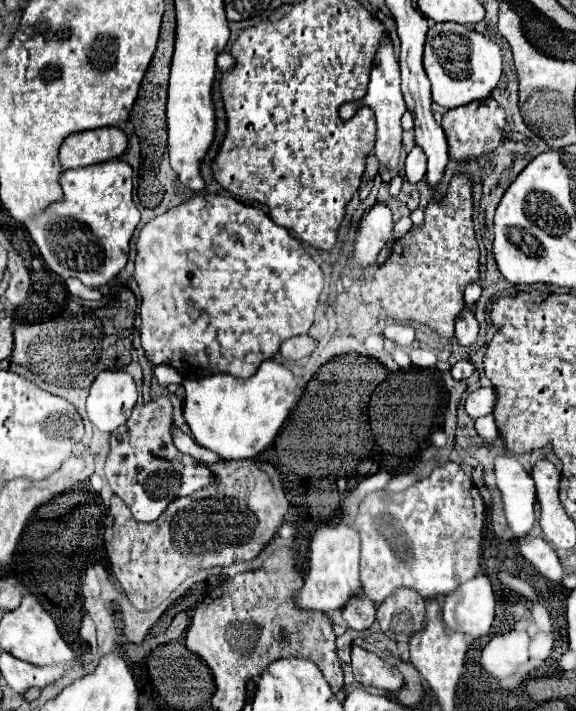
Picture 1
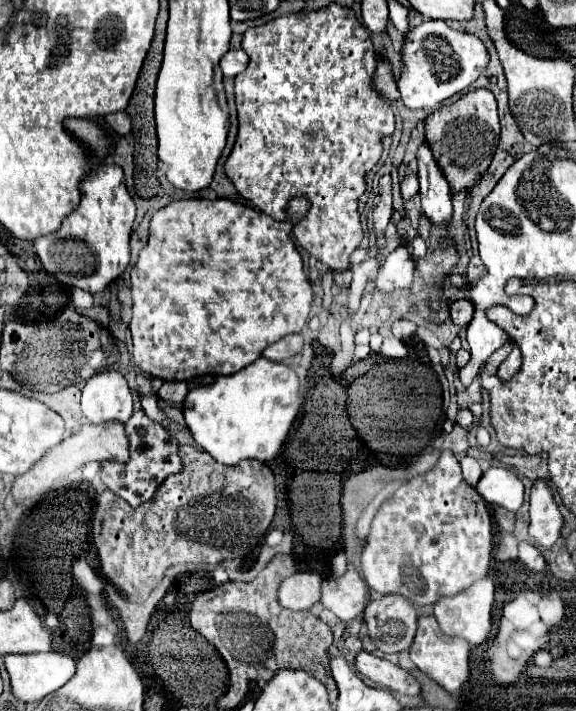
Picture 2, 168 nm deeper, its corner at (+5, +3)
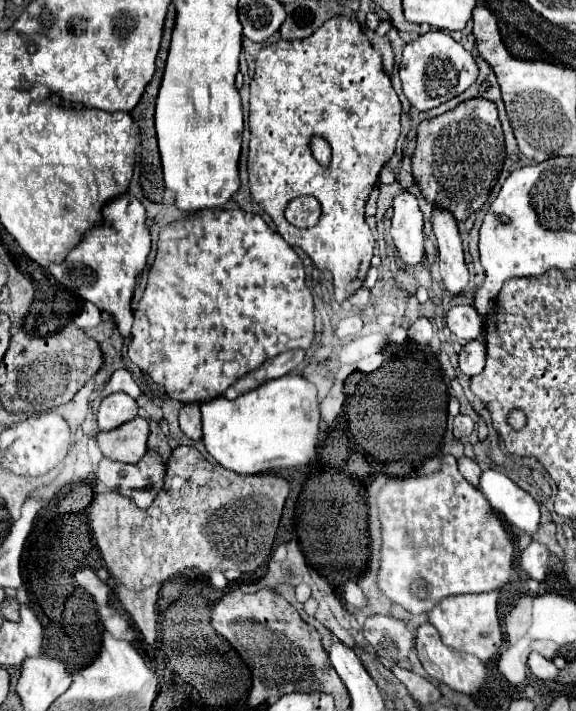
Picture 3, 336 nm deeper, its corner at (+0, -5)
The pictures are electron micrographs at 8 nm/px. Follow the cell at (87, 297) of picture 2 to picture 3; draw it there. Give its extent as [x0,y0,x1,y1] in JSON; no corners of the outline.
[74,303,100,329]

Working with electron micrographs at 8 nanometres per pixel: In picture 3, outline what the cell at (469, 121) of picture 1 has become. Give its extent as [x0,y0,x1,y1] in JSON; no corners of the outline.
[412,97,504,221]

